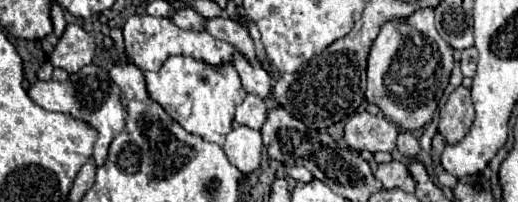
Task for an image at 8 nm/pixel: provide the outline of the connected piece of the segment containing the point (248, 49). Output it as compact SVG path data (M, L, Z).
M213 17L213 19L207 19L205 31L211 33L215 39L235 45L235 49L241 51L247 59L255 59L253 39L249 39L247 29L241 27L239 23L231 21L231 19L223 19L223 17Z

